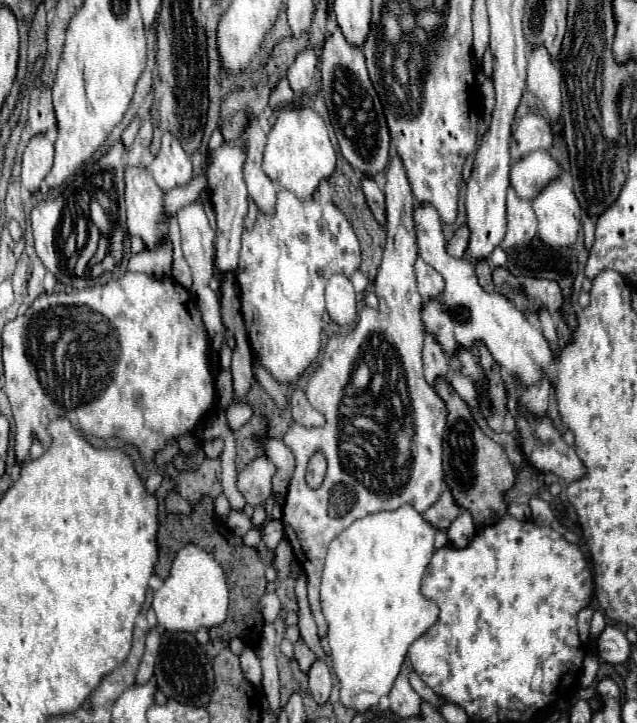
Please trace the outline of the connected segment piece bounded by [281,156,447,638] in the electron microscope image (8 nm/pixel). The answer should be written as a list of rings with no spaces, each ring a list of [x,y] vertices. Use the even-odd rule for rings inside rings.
[[[395,156],[387,168],[387,244],[383,250],[383,262],[375,278],[375,294],[379,306],[375,310],[361,308],[357,324],[351,332],[343,336],[331,336],[325,354],[317,368],[311,372],[311,378],[305,388],[309,404],[325,416],[323,428],[307,428],[301,424],[291,424],[283,442],[295,454],[295,474],[289,480],[287,496],[283,502],[283,528],[285,536],[295,552],[295,558],[303,566],[309,584],[309,604],[319,628],[319,638],[327,634],[327,622],[321,612],[319,602],[319,580],[325,562],[329,542],[341,534],[357,518],[367,514],[397,510],[403,504],[411,504],[419,514],[431,508],[443,492],[443,474],[441,474],[441,454],[443,454],[443,430],[447,422],[447,410],[435,390],[423,378],[423,326],[419,318],[421,296],[415,282],[415,260],[419,254],[417,232],[415,232],[415,198],[405,172],[405,166],[399,156]],[[315,450],[321,450],[327,456],[327,476],[321,488],[311,490],[305,484],[305,468]]]

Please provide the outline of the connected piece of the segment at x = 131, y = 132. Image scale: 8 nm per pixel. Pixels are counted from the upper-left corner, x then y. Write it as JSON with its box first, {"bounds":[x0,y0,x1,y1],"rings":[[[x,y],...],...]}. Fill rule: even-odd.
{"bounds":[121,116,141,150],"rings":[[[139,116],[125,128],[125,132],[121,134],[121,142],[123,142],[123,146],[125,146],[125,150],[129,150],[131,148],[131,144],[133,144],[133,140],[135,140],[135,134],[137,134],[137,130],[139,130],[139,124],[141,124],[141,120],[139,120]]]}

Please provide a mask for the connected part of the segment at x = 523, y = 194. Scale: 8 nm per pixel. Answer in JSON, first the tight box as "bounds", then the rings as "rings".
{"bounds":[511,150,561,200],"rings":[[[535,150],[511,164],[511,188],[523,200],[533,200],[535,194],[561,174],[559,164],[545,150]]]}

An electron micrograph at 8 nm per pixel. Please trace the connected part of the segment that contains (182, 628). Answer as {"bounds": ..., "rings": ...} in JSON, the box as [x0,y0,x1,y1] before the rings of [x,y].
{"bounds":[153,544,229,632],"rings":[[[185,544],[173,560],[171,574],[153,596],[157,622],[171,632],[197,632],[199,628],[219,626],[227,618],[229,592],[219,562],[195,544]]]}

